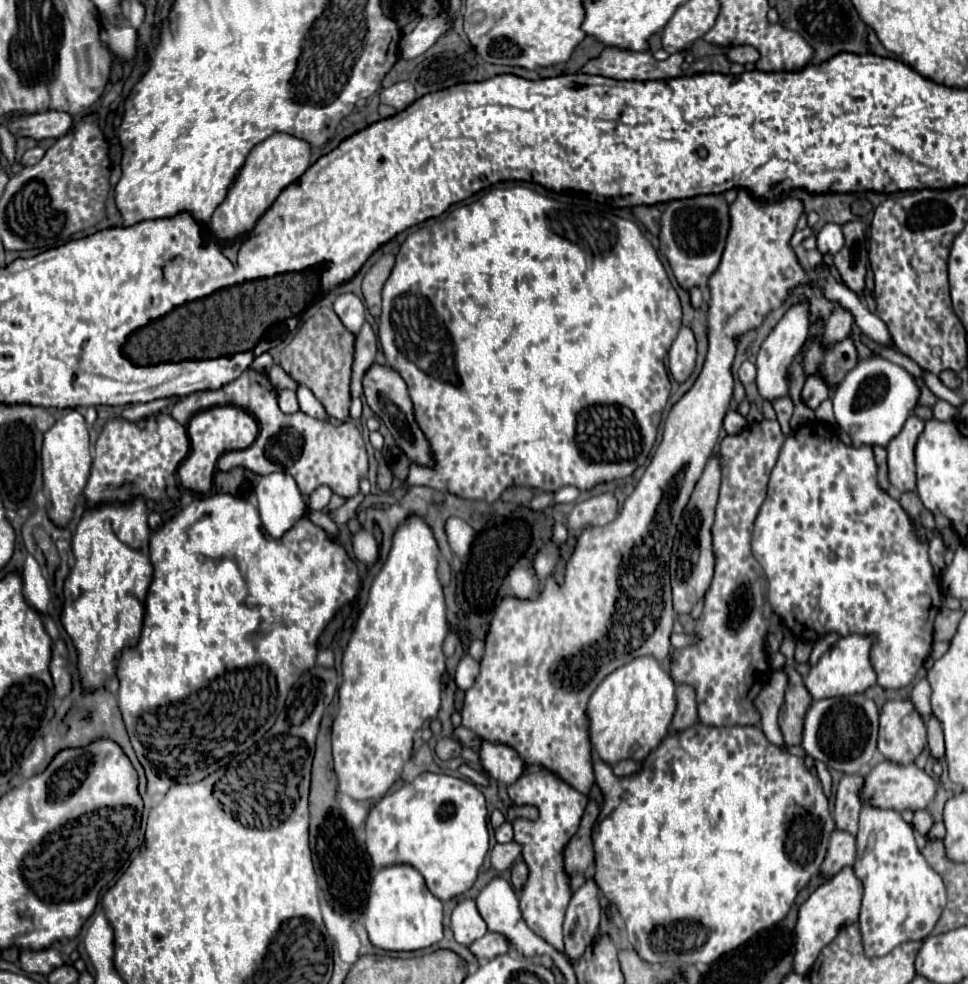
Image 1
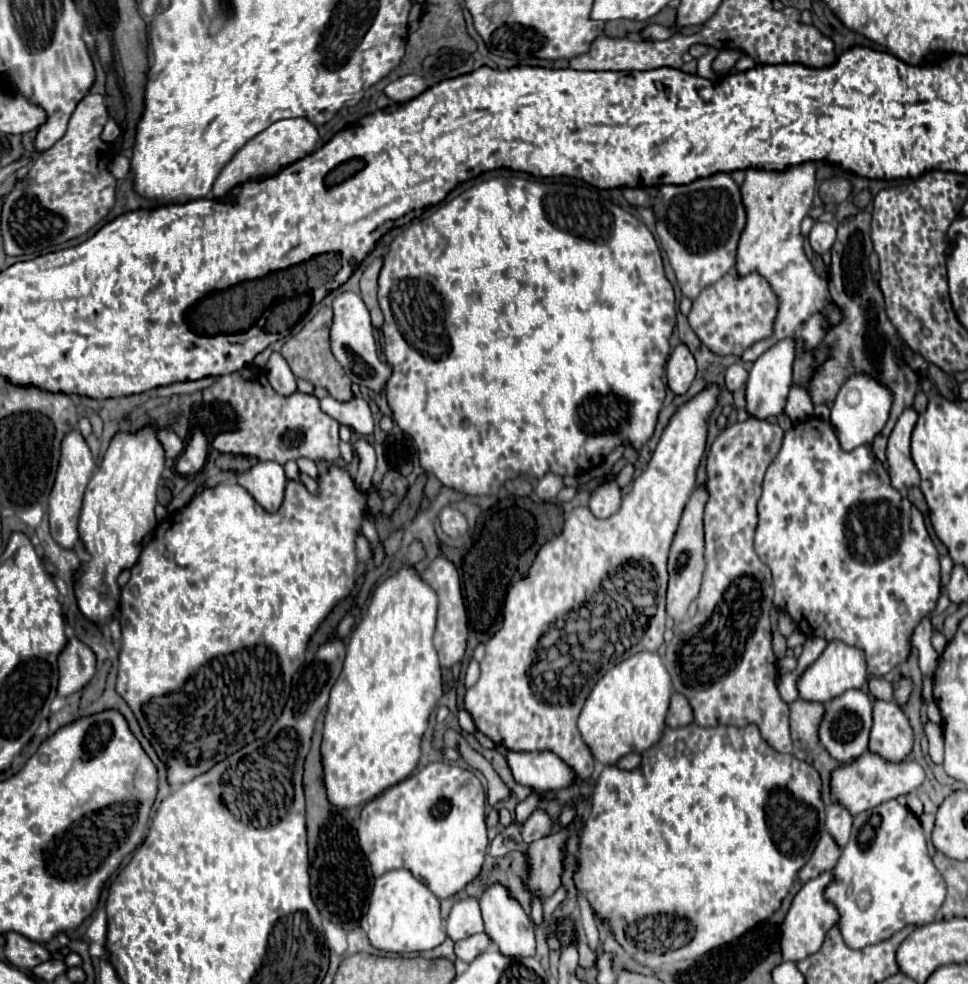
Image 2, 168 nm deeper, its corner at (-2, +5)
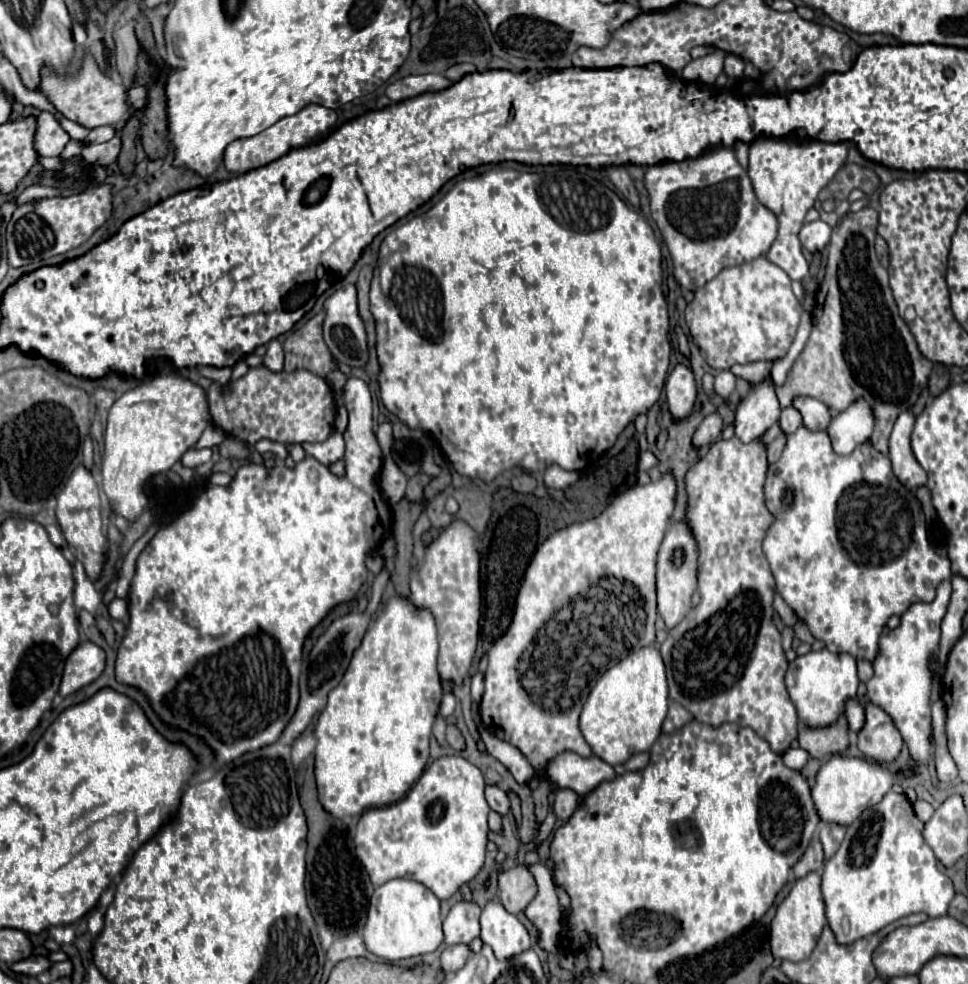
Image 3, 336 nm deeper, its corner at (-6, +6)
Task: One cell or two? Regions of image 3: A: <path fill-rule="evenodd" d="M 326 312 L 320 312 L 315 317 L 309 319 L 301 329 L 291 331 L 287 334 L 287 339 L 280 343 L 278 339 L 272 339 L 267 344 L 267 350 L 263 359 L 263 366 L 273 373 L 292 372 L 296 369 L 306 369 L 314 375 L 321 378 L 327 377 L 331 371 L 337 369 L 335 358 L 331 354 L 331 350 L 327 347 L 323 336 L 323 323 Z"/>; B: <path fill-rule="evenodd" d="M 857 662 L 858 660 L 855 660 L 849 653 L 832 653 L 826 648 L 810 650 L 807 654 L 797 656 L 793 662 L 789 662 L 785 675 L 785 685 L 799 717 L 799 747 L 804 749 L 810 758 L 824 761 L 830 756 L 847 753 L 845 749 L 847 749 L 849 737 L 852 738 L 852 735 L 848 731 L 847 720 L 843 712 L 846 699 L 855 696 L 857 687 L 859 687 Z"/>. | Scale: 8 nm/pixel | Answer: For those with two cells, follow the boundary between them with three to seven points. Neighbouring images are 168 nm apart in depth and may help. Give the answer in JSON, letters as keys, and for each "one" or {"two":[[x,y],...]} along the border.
{"A":{"two":[[282,343],[284,357],[284,371]]},"B":{"two":[[842,713],[833,722],[825,726],[806,726],[804,724],[800,726]]}}

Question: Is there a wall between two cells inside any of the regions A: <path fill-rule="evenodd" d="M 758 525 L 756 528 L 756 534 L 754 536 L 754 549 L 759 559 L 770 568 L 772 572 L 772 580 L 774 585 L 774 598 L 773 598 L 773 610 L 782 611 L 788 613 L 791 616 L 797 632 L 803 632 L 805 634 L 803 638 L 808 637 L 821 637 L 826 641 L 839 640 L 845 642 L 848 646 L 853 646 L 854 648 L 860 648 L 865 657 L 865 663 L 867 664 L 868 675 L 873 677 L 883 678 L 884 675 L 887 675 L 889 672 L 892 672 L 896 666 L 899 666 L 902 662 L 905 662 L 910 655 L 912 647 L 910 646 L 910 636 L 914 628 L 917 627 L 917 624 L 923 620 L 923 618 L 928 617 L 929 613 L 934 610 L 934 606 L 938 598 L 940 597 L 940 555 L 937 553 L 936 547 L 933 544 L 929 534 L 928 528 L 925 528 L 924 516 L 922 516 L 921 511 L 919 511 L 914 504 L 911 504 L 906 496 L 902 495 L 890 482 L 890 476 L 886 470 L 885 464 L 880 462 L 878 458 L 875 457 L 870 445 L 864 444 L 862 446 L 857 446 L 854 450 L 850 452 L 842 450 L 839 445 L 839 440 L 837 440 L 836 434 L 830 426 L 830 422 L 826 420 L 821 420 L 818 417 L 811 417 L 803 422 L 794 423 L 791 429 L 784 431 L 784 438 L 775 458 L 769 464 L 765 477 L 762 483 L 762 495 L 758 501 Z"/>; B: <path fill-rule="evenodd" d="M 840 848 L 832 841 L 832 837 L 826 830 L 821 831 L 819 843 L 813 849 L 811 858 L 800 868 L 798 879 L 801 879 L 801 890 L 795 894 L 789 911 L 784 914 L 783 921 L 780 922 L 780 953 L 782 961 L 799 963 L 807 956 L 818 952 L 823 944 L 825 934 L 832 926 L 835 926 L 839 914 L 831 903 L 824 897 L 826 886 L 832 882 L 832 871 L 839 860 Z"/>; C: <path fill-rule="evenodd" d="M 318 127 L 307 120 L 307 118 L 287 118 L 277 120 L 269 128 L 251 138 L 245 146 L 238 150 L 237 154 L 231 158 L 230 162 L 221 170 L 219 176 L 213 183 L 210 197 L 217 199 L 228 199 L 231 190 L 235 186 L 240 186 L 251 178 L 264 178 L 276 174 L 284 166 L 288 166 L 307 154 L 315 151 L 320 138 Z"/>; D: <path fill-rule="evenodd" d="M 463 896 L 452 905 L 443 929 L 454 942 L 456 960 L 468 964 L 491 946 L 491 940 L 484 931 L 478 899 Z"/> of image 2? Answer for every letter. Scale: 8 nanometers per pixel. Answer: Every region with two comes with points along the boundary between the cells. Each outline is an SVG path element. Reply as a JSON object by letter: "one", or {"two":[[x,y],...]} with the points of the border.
{"A":"one","B":{"two":[[831,871],[822,871],[802,883]]},"C":"one","D":{"two":[[484,931],[458,939],[454,943]]}}

